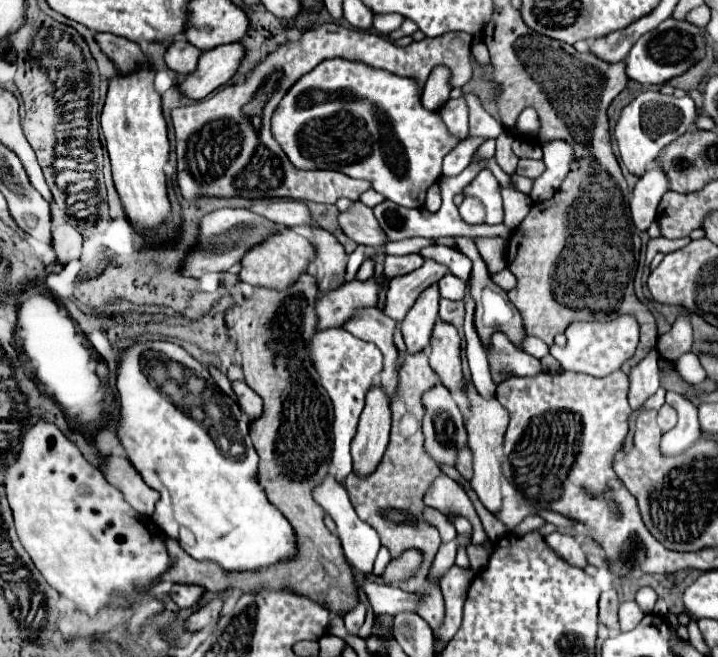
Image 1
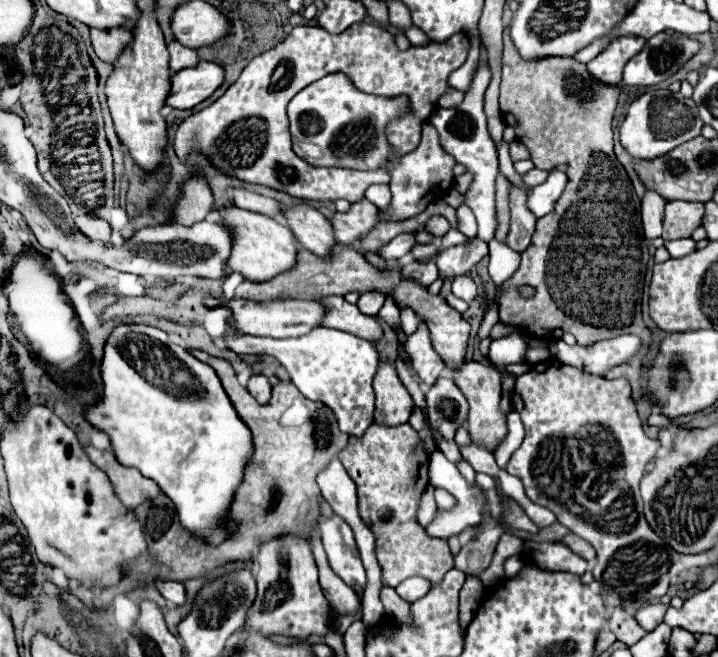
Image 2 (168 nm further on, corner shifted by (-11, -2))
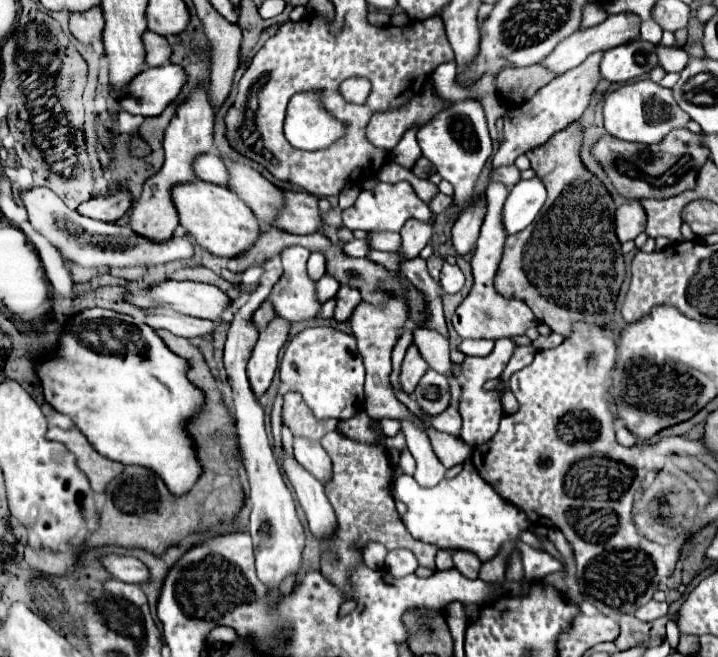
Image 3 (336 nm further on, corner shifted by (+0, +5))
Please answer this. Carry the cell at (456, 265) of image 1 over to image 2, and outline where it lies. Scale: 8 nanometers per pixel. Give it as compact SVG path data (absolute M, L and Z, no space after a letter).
M416 243L416 247L412 247L414 259L426 259L426 257L432 257L434 253L436 253L436 243L428 243L428 245Z

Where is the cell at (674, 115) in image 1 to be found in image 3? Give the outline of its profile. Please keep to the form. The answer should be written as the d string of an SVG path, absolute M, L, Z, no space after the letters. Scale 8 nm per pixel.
M651 80L623 84L615 92L611 92L605 98L603 116L605 116L607 134L611 134L619 140L637 142L637 144L657 144L673 128L687 126L687 122L689 122L689 116L685 116L685 112L681 112L681 108L677 108L677 102L673 100L673 90L661 88L659 84L655 84Z

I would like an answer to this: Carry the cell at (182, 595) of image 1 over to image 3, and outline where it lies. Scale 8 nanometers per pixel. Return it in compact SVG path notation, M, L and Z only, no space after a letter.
M105 556L103 564L121 582L145 584L151 578L149 568L139 558L133 556Z

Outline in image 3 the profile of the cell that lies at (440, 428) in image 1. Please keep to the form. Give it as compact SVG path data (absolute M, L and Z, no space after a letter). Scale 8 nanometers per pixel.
M427 370L415 388L415 400L423 412L431 416L441 414L449 406L449 400L451 400L447 376L435 370Z

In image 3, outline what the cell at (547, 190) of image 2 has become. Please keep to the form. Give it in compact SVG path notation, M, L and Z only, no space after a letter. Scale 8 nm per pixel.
M529 178L521 180L513 186L513 190L507 196L507 202L503 206L503 224L509 234L515 234L523 228L527 228L535 216L539 214L541 206L545 204L547 190L541 178Z

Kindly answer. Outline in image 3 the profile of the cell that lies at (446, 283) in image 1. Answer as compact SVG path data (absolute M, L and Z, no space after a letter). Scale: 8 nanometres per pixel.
M443 264L443 270L441 270L441 286L447 294L457 294L465 284L465 276L463 272L459 270L459 266L451 266L451 264Z

